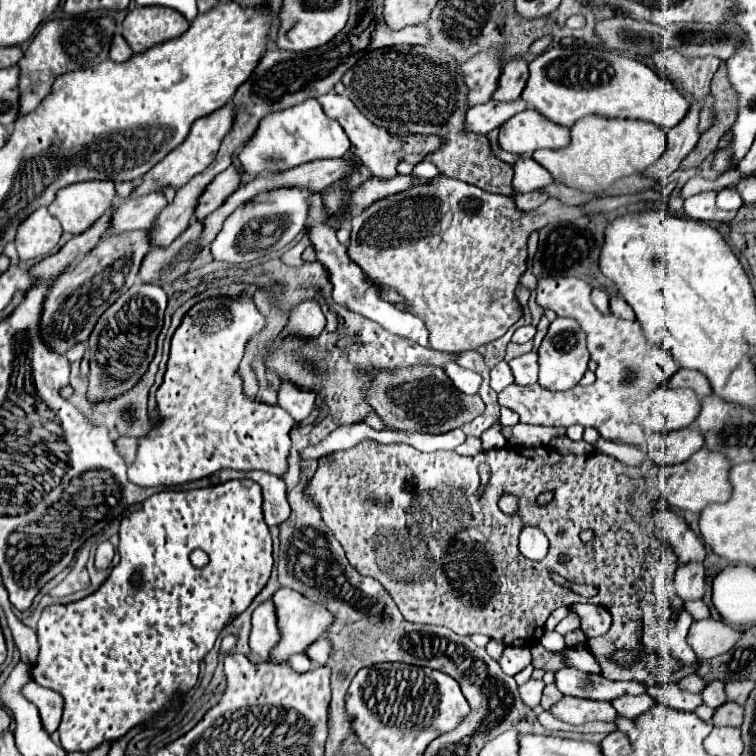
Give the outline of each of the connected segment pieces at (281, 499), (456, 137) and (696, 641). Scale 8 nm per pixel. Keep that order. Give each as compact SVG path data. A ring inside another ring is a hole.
M252 472L252 480L260 484L264 496L264 520L268 526L278 526L290 516L290 506L286 502L286 484L282 478L268 472Z
M390 46L372 50L362 56L342 76L348 98L356 108L376 126L386 128L390 134L438 134L444 138L442 146L426 154L426 162L432 162L440 174L448 178L474 184L486 192L510 196L520 210L538 208L548 200L544 190L532 194L516 194L512 188L514 170L510 164L494 156L488 136L466 132L464 118L468 112L468 86L464 82L460 64L440 50L430 46Z
M714 618L692 622L688 632L688 644L694 650L694 654L702 660L726 654L730 646L738 642L738 638L740 638L738 630Z

